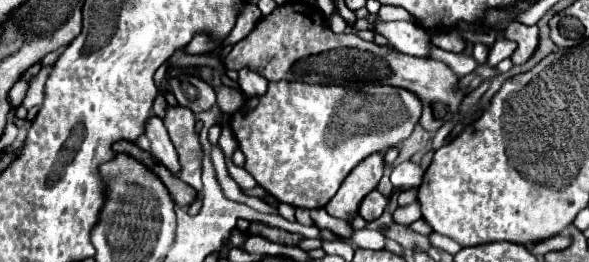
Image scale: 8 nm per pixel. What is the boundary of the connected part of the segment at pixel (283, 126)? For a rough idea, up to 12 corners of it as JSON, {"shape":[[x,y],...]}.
{"shape":[[270,82],[232,114],[246,170],[322,208],[400,146],[398,86]]}

